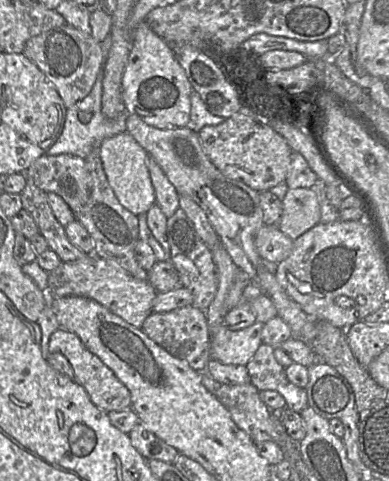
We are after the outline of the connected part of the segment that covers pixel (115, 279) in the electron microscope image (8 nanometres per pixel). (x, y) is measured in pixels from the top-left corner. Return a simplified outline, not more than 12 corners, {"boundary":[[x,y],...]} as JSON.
{"boundary":[[95,254],[48,272],[49,298],[97,301],[140,328],[156,289]]}

